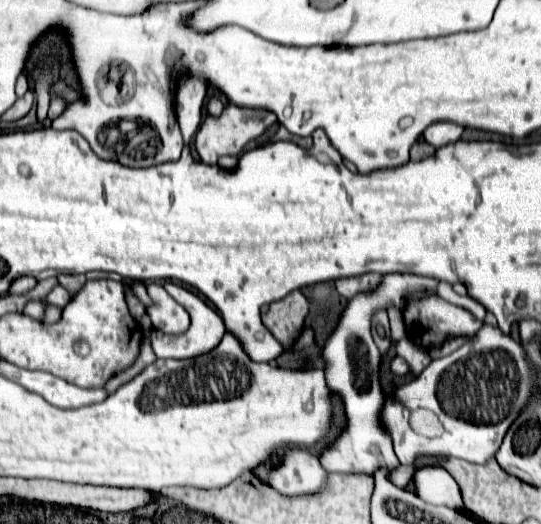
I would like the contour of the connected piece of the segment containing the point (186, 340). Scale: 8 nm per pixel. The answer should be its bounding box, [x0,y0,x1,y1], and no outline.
[149,282,225,358]

